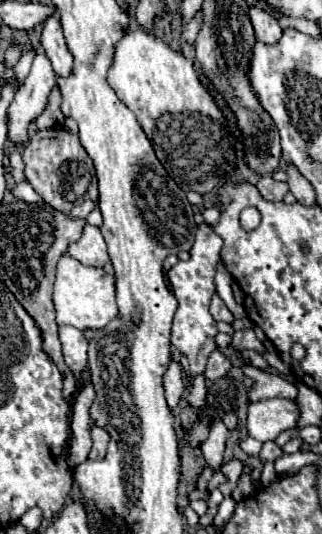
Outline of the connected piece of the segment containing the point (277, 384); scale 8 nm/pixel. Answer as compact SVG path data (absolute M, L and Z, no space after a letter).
M243 365L243 373L253 381L253 385L247 389L249 401L261 401L271 397L283 397L283 399L295 399L297 387L293 383L287 383L283 377L261 371L253 365Z

